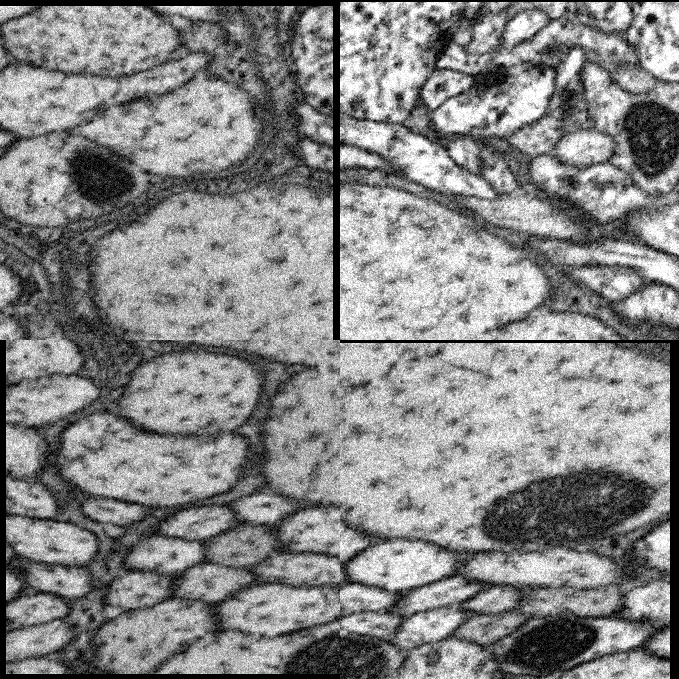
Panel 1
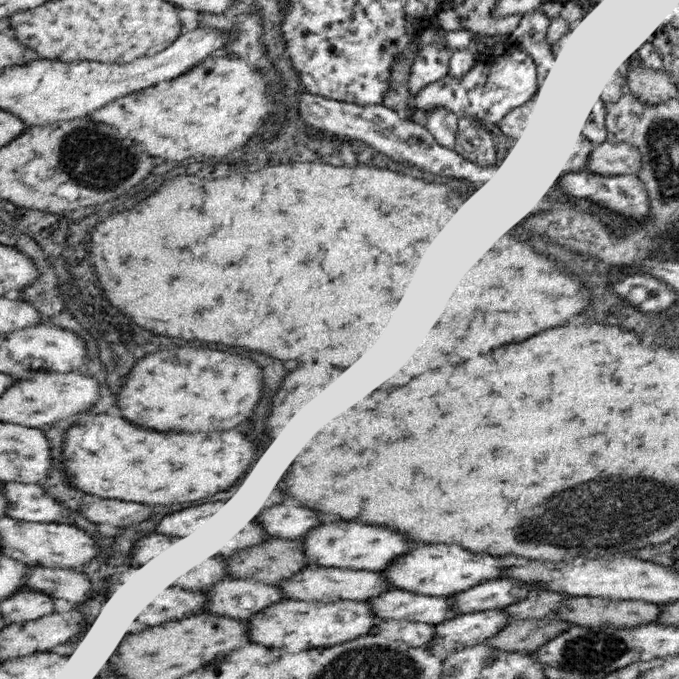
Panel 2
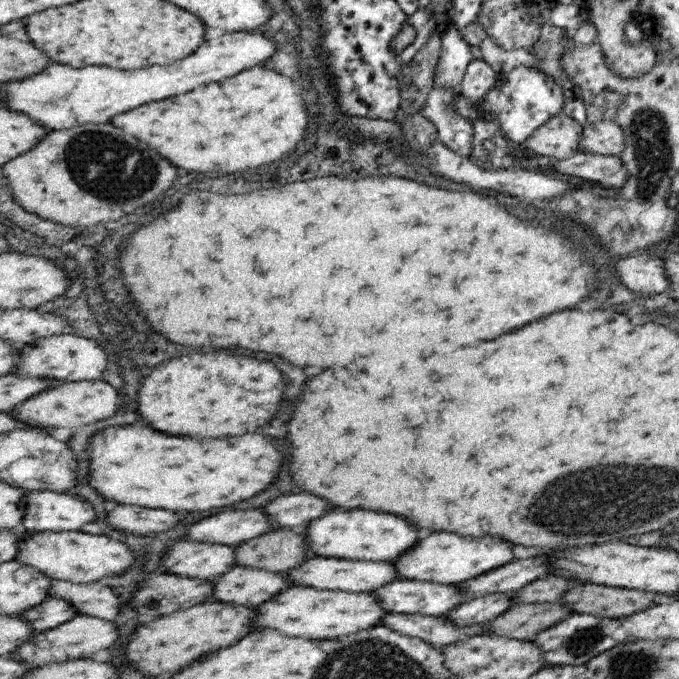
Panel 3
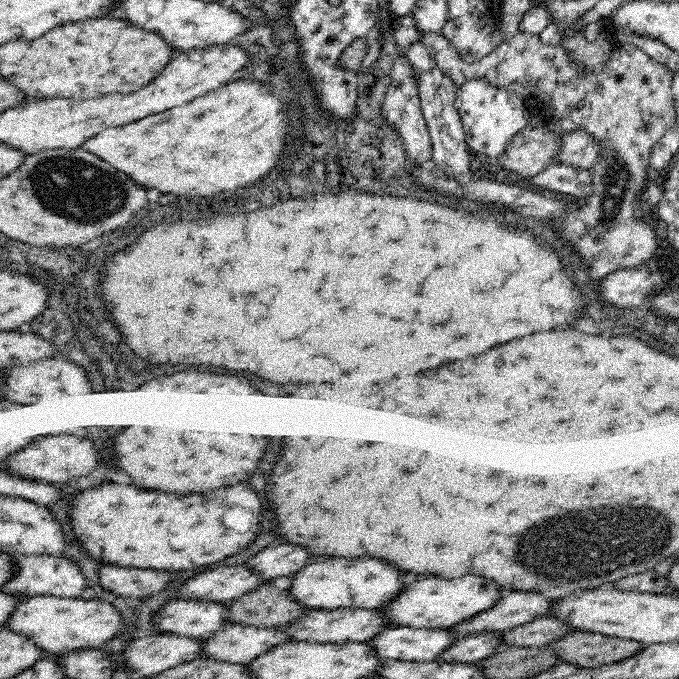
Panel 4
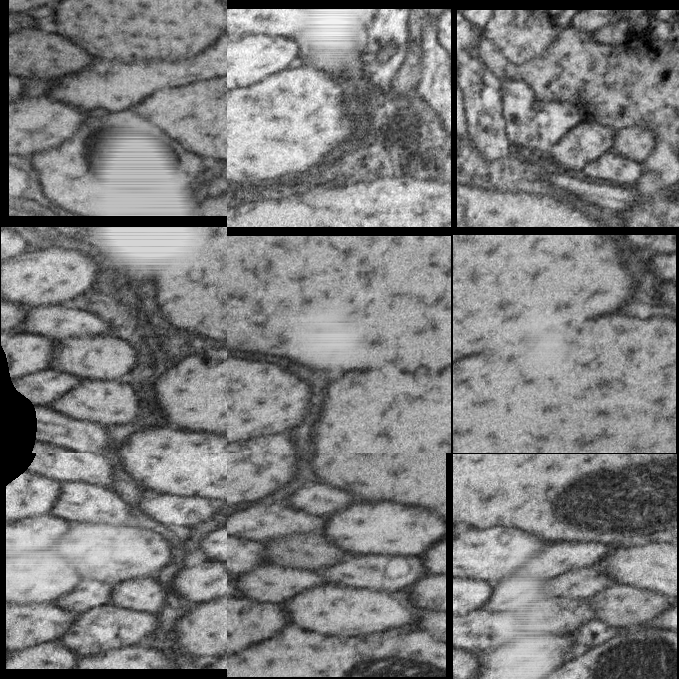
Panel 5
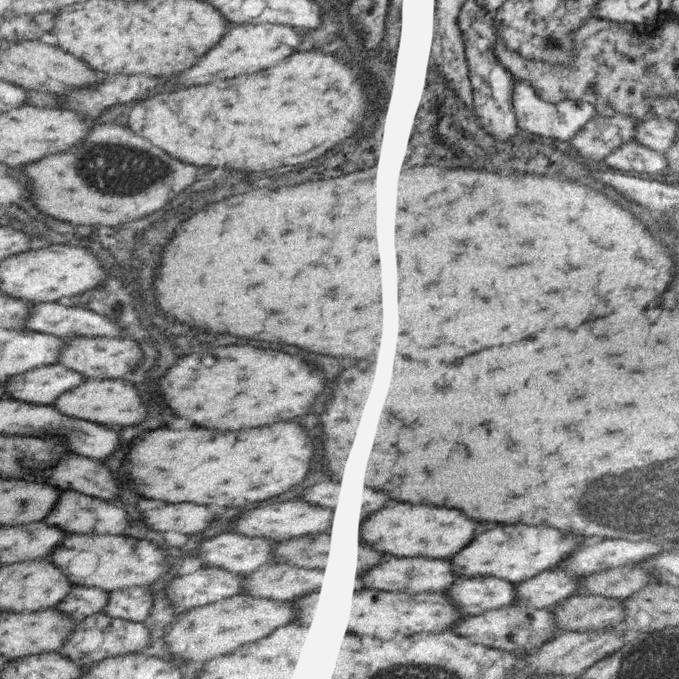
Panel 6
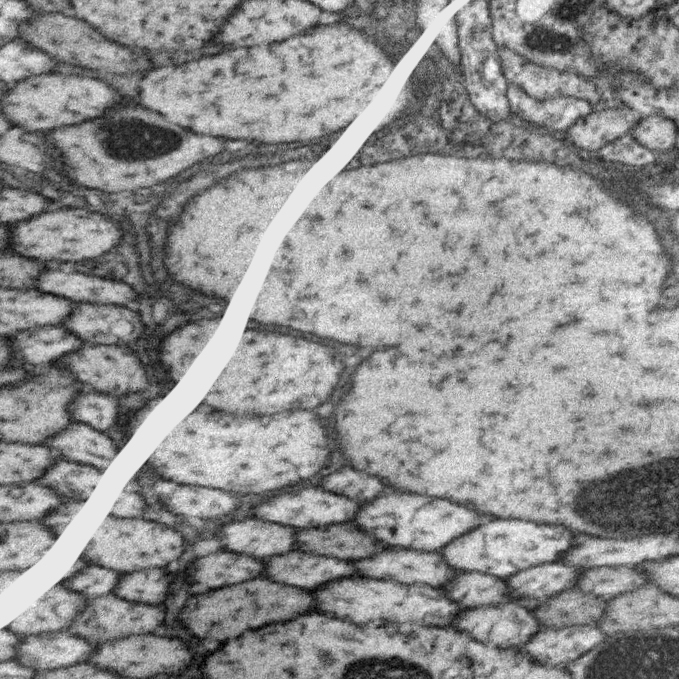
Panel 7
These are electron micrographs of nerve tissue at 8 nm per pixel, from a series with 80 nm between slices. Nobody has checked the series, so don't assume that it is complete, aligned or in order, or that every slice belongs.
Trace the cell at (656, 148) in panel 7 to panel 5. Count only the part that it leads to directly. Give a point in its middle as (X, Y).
(634, 143)

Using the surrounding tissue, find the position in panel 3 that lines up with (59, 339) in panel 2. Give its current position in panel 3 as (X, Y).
(71, 349)

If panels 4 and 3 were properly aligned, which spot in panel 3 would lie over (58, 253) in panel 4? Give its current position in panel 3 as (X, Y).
(93, 234)

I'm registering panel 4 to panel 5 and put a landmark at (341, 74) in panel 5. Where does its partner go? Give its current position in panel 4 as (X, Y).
(303, 78)

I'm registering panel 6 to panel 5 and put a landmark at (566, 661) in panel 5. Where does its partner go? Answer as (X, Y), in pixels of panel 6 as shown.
(587, 663)

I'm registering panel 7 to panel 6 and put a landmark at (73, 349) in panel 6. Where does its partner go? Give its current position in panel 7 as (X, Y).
(62, 312)

